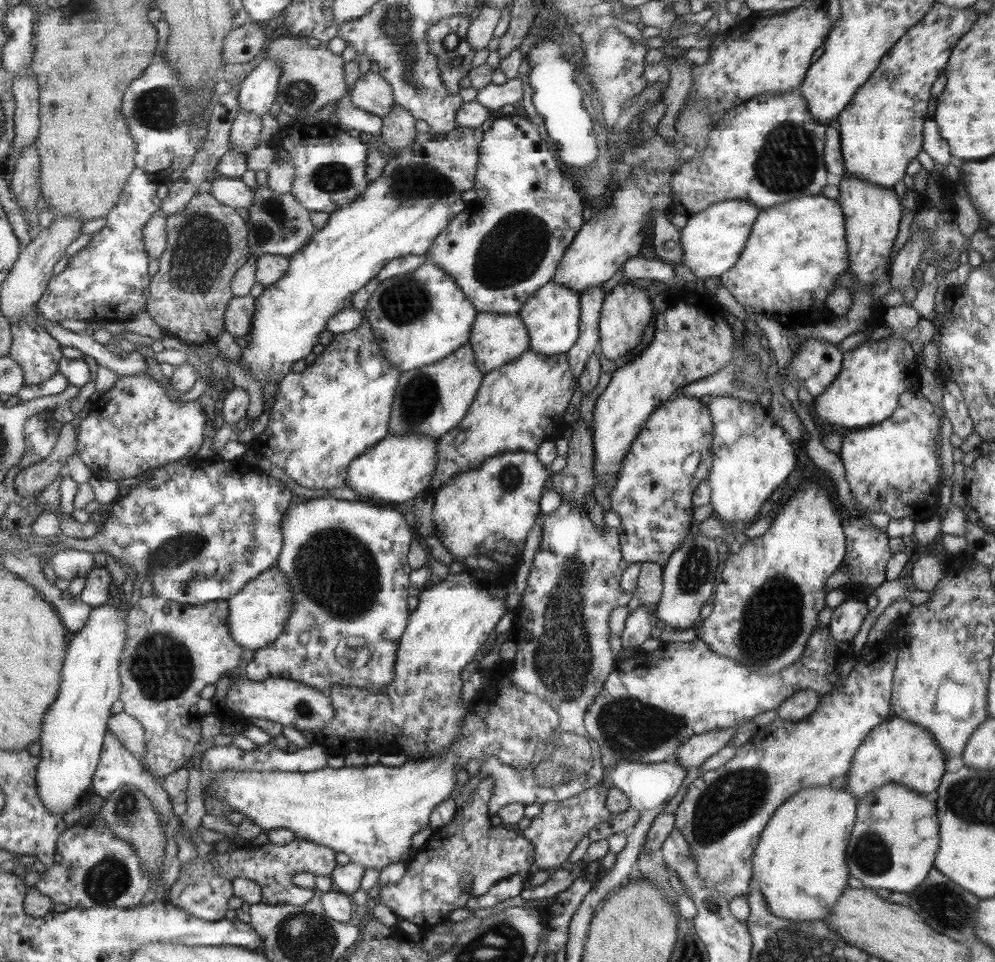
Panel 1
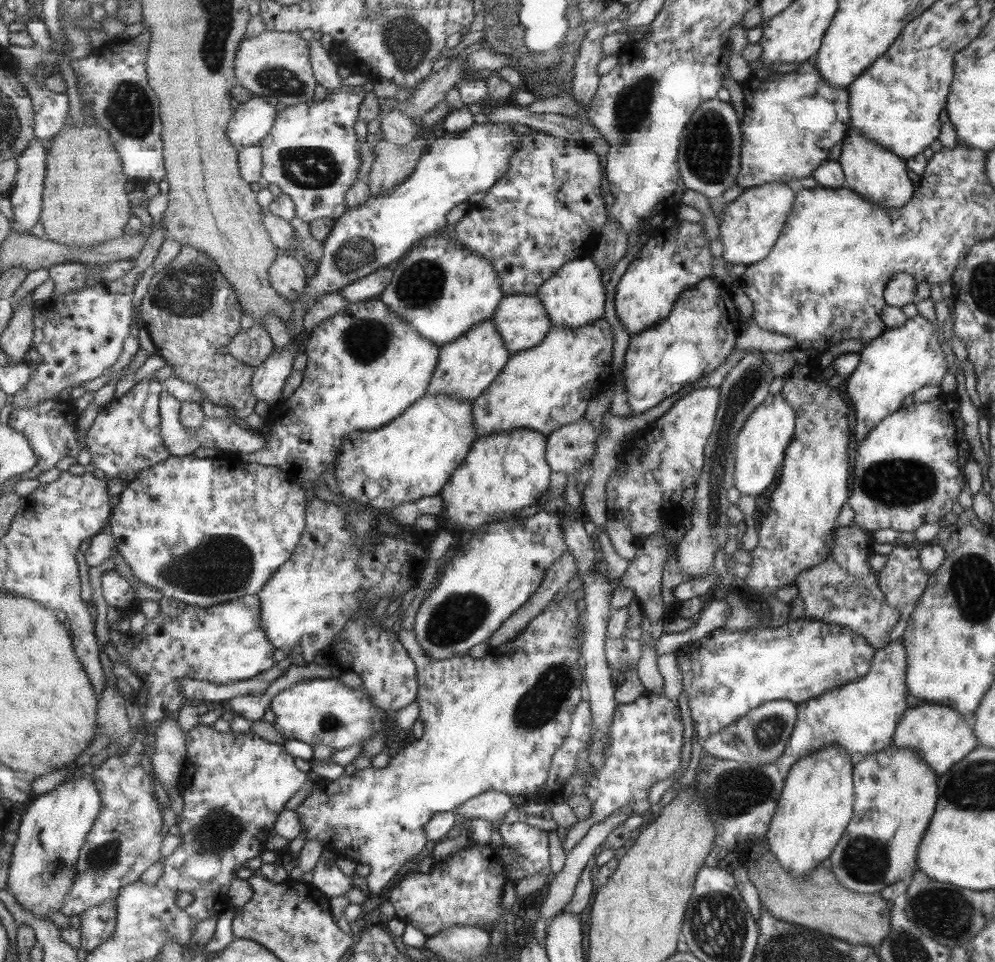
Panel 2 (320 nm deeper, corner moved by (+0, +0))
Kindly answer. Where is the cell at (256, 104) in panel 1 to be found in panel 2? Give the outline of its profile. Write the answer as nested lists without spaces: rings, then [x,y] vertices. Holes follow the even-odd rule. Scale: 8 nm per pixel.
[[[255,95],[234,111],[226,132],[228,139],[238,151],[261,145],[273,130],[278,114],[274,101]]]

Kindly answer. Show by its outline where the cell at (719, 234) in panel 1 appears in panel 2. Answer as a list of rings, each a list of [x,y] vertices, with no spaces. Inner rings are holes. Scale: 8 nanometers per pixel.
[[[770,182],[750,186],[724,208],[723,219],[718,224],[719,238],[723,244],[721,258],[733,264],[750,265],[766,259],[779,239],[796,194],[791,184]]]

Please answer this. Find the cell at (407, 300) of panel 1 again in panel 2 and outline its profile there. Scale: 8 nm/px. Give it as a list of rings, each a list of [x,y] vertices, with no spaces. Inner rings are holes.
[[[456,228],[441,232],[432,238],[423,239],[401,261],[394,270],[391,284],[381,298],[393,312],[407,319],[423,336],[435,341],[441,348],[465,335],[474,324],[491,319],[498,304],[505,297],[496,270],[483,256],[464,247],[457,238]]]

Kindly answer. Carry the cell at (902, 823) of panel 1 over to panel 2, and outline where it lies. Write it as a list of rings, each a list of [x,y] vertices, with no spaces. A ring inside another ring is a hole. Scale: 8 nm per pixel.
[[[893,744],[853,764],[854,814],[828,856],[835,880],[847,890],[873,894],[895,881],[911,878],[917,870],[918,844],[938,804],[937,782],[938,776],[915,749],[897,748]]]

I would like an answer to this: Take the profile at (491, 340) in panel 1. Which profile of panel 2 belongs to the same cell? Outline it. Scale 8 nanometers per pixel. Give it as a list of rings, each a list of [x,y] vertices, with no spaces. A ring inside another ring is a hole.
[[[505,296],[491,319],[511,354],[537,346],[552,326],[536,296]]]

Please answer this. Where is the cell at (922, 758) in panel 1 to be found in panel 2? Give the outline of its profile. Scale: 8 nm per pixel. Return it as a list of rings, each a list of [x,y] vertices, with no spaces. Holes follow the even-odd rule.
[[[915,703],[895,727],[893,745],[915,749],[937,776],[965,758],[977,746],[971,720],[945,703]]]

